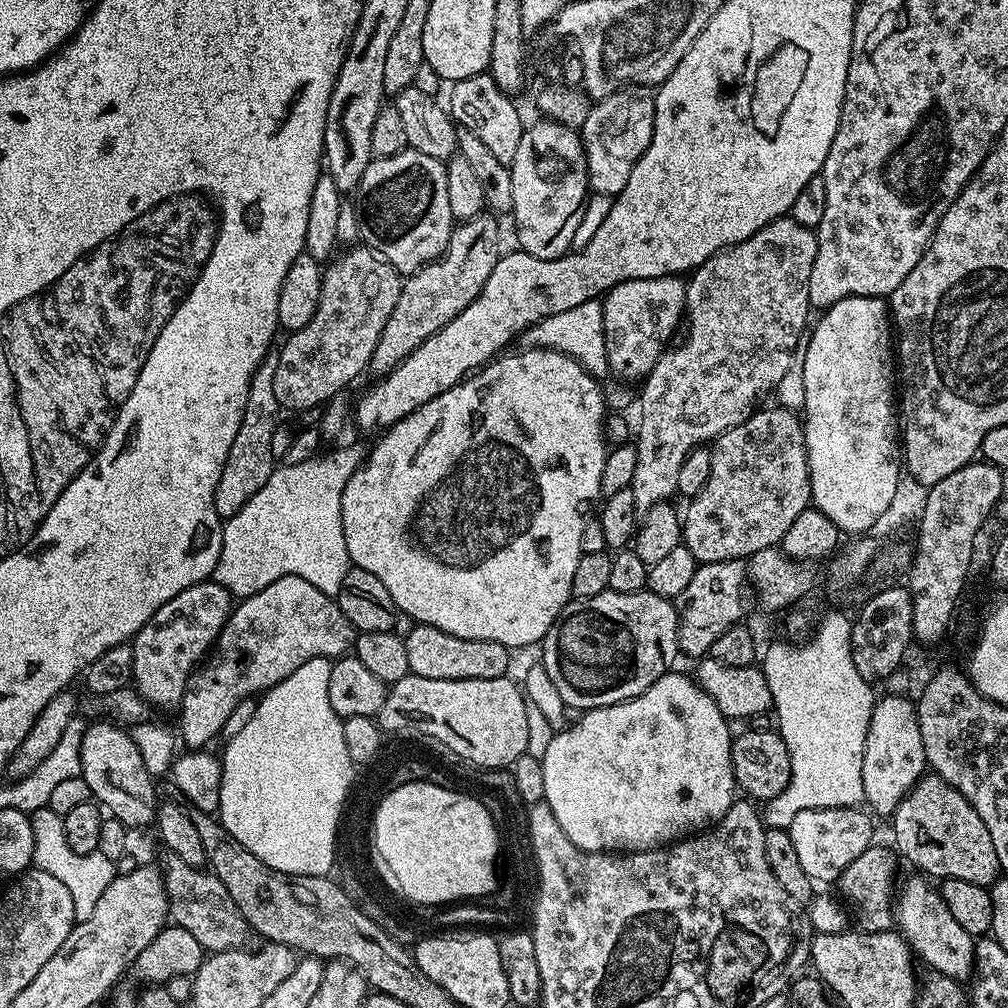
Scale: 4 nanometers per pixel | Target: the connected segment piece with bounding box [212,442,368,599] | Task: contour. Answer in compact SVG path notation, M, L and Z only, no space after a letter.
M352 442L300 464L275 467L273 476L267 480L262 490L258 490L238 513L225 519L222 550L219 551L212 575L214 581L231 592L233 597L244 599L270 586L278 578L299 576L326 595L335 597L352 566L349 551L346 550L345 530L342 528L342 490L361 467L367 453L367 443Z

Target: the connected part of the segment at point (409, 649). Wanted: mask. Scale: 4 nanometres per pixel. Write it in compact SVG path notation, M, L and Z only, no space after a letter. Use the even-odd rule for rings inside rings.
M429 624L414 626L410 636L404 640L406 658L410 661L409 673L418 678L442 678L443 680L473 680L474 678L502 678L508 676L510 650L502 642L471 640L446 634Z

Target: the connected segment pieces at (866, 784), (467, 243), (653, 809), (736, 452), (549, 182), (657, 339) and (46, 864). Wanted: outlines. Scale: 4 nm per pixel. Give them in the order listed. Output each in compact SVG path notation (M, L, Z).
M884 694L881 700L879 697L872 705L870 726L866 730L866 746L862 750L864 804L884 818L891 817L905 794L920 781L928 768L916 704L908 699L907 695Z
M481 214L457 223L444 253L437 260L424 265L417 272L411 273L401 283L398 306L394 306L394 314L390 314L390 322L386 322L386 330L382 330L382 338L378 338L378 346L374 346L374 354L367 367L369 373L377 372L375 375L383 378L393 372L412 351L418 346L422 346L422 342L426 342L426 338L440 332L442 326L446 326L446 322L450 322L458 314L462 314L462 310L466 310L466 306L470 306L470 302L474 302L474 298L478 298L486 278L490 278L490 270L494 270L494 266L502 255L500 224L496 220L499 219L495 215Z
M669 670L665 672L654 686L650 686L642 694L632 700L623 700L621 704L606 706L605 708L590 708L577 724L569 723L563 731L553 735L550 746L544 755L544 773L546 774L546 794L544 800L554 810L554 818L558 818L558 826L562 826L562 834L574 842L583 852L647 852L650 848L663 848L673 842L685 839L701 830L707 829L716 823L730 810L738 789L734 770L732 769L732 741L734 732L731 732L730 721L723 716L714 702L691 675L683 676L680 672Z
M764 408L753 411L738 426L726 430L721 436L716 437L711 445L712 461L710 462L710 482L702 486L702 490L694 497L691 497L688 513L685 511L682 516L682 543L688 547L690 554L700 564L709 564L710 562L726 562L727 560L743 561L745 558L753 556L758 550L777 547L783 541L786 530L794 523L794 518L802 514L812 502L812 491L810 490L810 470L808 469L808 447L804 441L804 425L801 417L796 416L788 408Z
M547 118L537 119L537 124L529 123L525 127L522 134L522 142L518 142L518 154L514 154L514 162L512 163L512 177L514 178L514 206L510 213L511 219L516 219L516 236L520 239L519 247L525 252L534 254L534 258L546 258L551 260L553 256L563 256L572 248L572 239L578 230L578 226L582 222L582 214L584 213L584 206L590 199L590 187L588 181L588 166L587 154L584 151L584 142L581 139L581 133L575 127L567 124L560 124L556 120L549 120Z
M680 276L627 280L608 291L602 303L608 367L613 373L637 378L648 375L648 371L658 362L661 352L673 339L671 336L675 334L676 327L679 324L681 327L685 319L687 293L685 281Z
M48 807L31 813L30 819L34 830L33 865L41 868L43 872L54 874L54 878L58 878L58 882L62 882L62 886L66 886L66 890L70 890L77 921L90 918L94 906L101 900L106 888L118 875L116 861L106 858L106 854L98 851L90 854L74 854L74 850L70 850L70 846L66 842L64 817L54 814L54 810L50 810Z

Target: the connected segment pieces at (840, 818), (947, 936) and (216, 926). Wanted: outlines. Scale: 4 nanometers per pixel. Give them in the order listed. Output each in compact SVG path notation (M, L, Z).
M807 808L798 814L794 814L794 822L789 826L790 842L794 842L794 851L798 853L798 862L802 865L802 870L806 870L806 874L814 882L820 880L824 884L839 881L842 870L846 870L846 866L850 866L850 862L854 862L854 858L858 858L858 854L862 854L862 850L873 847L872 840L872 824L868 821L869 813L855 808Z
M912 874L908 881L899 885L894 896L894 924L913 953L928 963L934 972L941 972L961 982L973 975L976 966L976 940L958 925L950 914L946 902L935 887L931 888L923 875Z
M171 854L165 857L162 873L165 890L168 892L168 915L171 923L194 934L205 953L231 952L234 948L244 948L244 939L250 935L250 927L215 873L190 866L190 862L182 862L182 858Z

